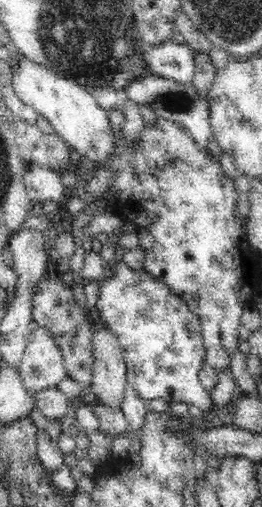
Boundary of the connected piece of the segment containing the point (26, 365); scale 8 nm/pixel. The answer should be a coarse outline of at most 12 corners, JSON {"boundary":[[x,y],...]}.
{"boundary":[[46,328],[30,331],[20,377],[30,398],[69,377]]}

